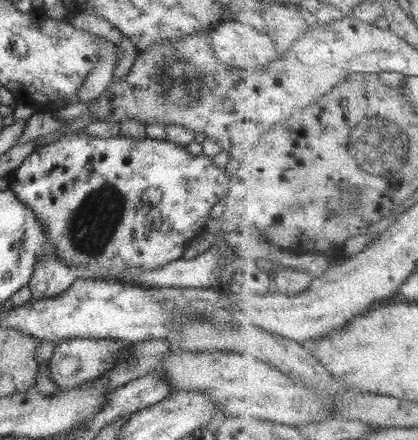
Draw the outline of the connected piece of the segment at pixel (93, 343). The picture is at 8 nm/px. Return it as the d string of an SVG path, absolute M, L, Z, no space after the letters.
M78 338L59 341L47 361L49 377L61 390L88 382L114 366L117 354L123 346L122 341L111 338Z

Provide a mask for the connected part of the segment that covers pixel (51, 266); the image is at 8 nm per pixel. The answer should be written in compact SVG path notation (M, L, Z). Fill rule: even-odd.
M44 253L37 260L27 285L34 299L49 299L66 292L76 279L74 269L66 266L52 253Z

